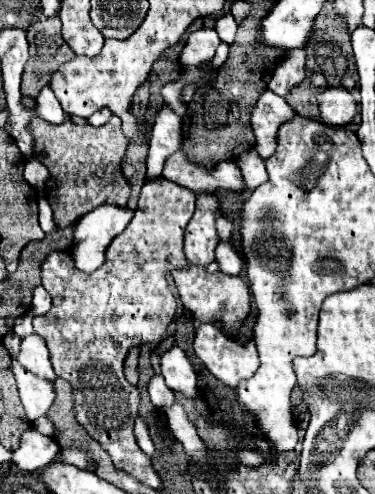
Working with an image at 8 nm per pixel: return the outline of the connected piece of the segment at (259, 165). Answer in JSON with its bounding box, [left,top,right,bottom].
[238,150,268,188]

